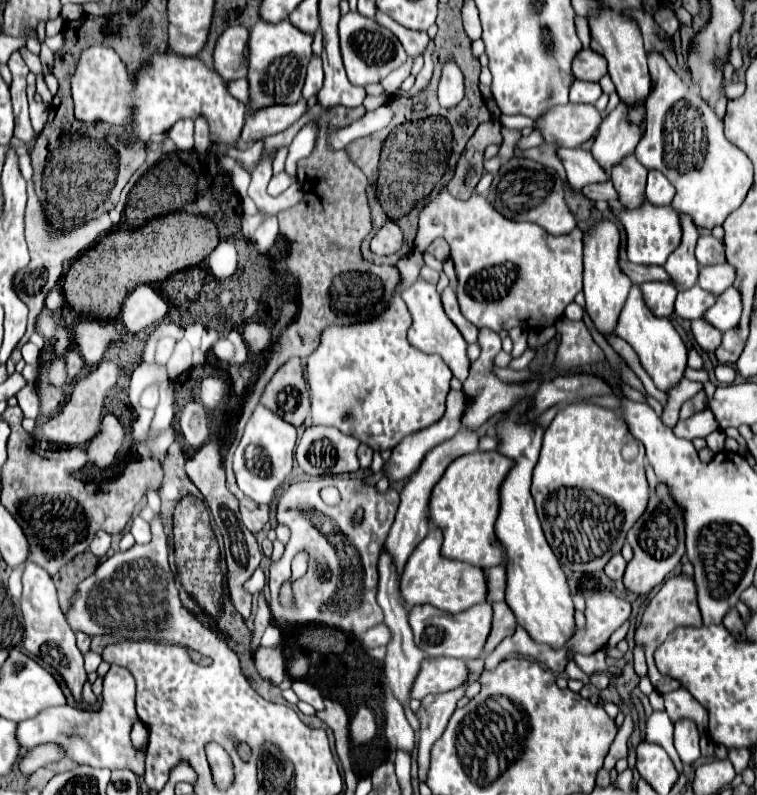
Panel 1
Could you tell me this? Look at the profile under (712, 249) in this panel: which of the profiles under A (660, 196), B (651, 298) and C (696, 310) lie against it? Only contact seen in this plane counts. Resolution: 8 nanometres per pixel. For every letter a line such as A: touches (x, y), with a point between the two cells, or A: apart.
A: apart
B: apart
C: apart

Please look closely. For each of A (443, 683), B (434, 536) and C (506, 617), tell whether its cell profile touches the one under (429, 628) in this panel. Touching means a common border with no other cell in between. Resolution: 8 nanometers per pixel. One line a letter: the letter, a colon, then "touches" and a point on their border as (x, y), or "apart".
A: touches (447, 657)
B: touches (444, 609)
C: touches (491, 629)

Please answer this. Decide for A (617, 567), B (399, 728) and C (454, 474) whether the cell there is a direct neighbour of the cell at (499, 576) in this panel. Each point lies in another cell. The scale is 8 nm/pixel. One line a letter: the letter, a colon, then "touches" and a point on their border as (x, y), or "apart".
A: apart
B: apart
C: touches (495, 566)

